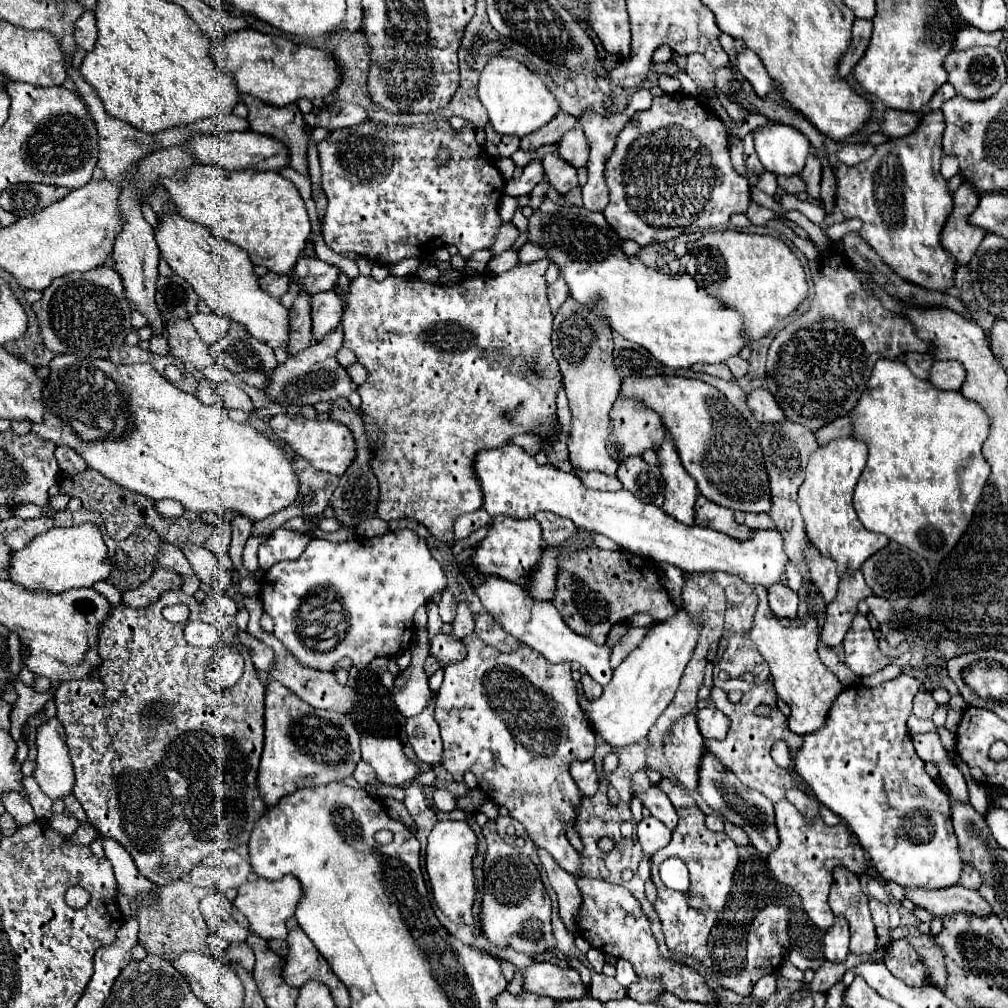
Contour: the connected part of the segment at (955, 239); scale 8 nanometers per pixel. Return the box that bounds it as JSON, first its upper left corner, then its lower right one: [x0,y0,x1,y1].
[941,182,987,264]

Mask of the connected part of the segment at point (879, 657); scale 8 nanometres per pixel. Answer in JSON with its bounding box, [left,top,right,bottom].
[843,612,893,676]

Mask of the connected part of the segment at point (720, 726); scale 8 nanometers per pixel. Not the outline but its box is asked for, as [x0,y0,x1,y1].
[697,708,731,740]

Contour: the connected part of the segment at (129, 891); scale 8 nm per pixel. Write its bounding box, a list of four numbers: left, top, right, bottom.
[97,834,153,900]

